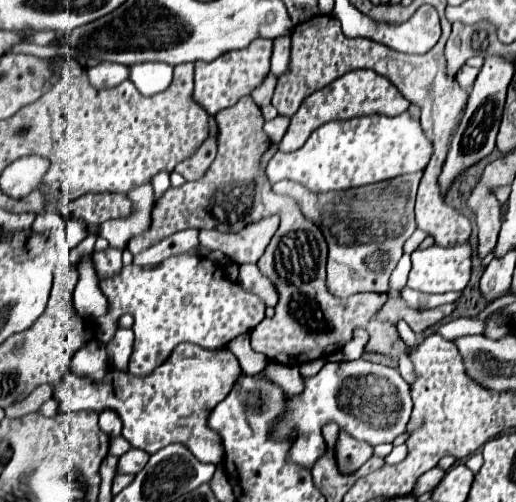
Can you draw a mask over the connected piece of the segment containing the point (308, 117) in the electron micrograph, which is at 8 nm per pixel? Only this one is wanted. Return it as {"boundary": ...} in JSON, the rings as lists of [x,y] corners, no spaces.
{"boundary":[[[350,71],[346,75],[342,75],[340,79],[336,79],[330,87],[324,87],[322,91],[312,93],[302,107],[292,115],[292,123],[284,135],[284,139],[280,141],[280,149],[282,151],[296,151],[300,149],[308,137],[312,135],[314,129],[318,129],[320,125],[328,123],[328,121],[336,121],[336,119],[352,119],[352,117],[360,117],[360,115],[372,115],[372,113],[380,113],[380,115],[400,115],[404,113],[410,106],[410,103],[400,95],[400,91],[382,75],[374,73],[374,71]]]}

